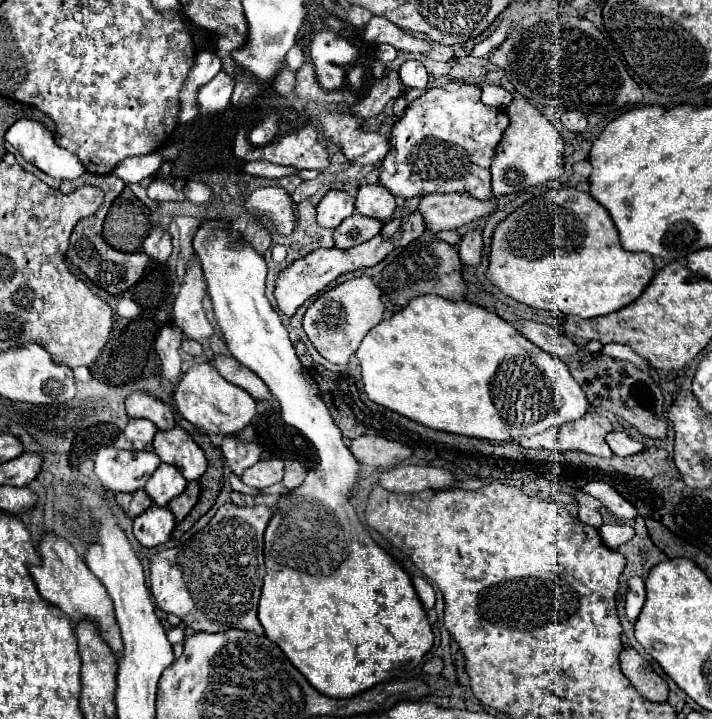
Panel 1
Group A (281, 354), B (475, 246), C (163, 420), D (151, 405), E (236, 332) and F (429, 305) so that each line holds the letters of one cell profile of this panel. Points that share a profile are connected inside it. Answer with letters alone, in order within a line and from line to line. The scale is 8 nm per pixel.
A E
B
C D
F

